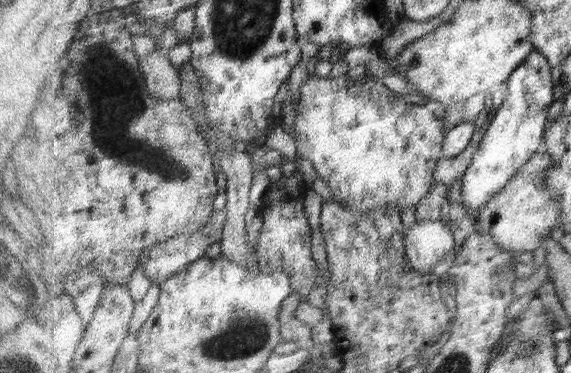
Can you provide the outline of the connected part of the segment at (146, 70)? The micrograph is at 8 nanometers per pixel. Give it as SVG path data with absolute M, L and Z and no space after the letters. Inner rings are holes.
M155 51L139 63L146 86L154 98L161 100L179 98L182 90L180 68L172 66L168 55Z

